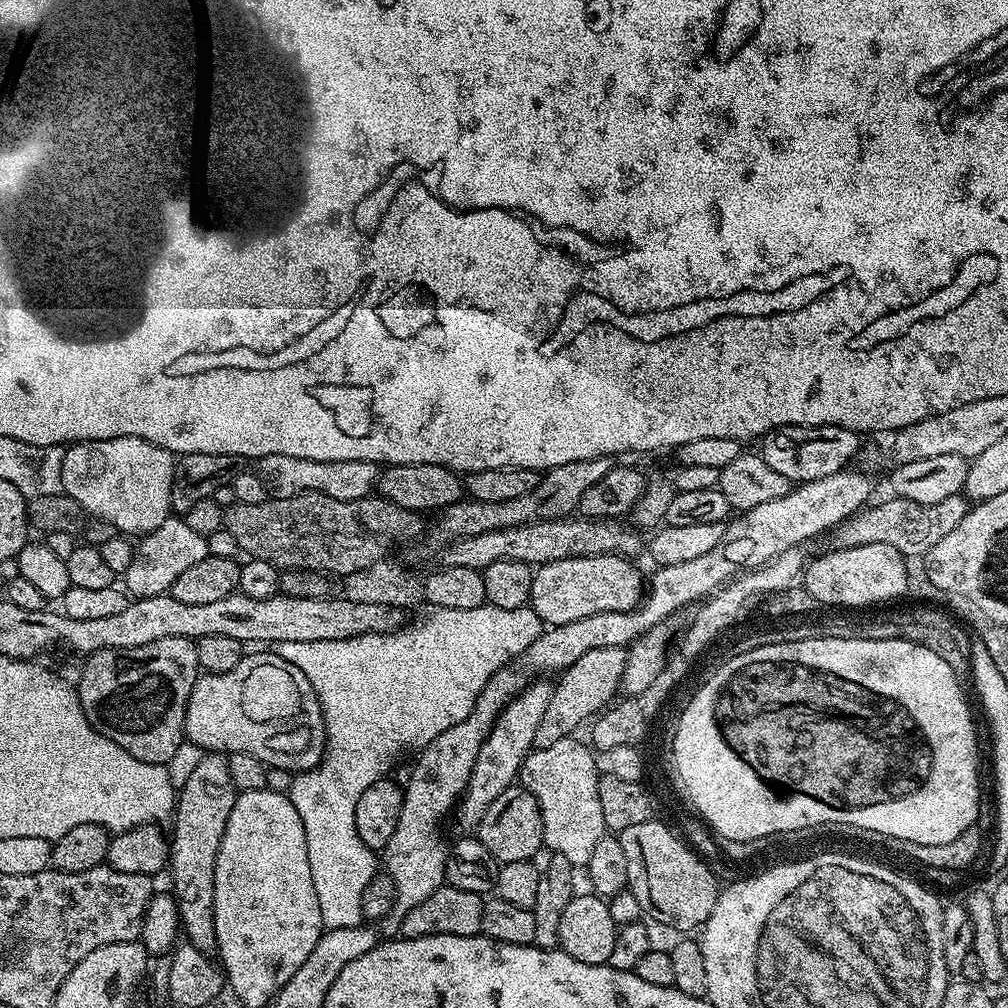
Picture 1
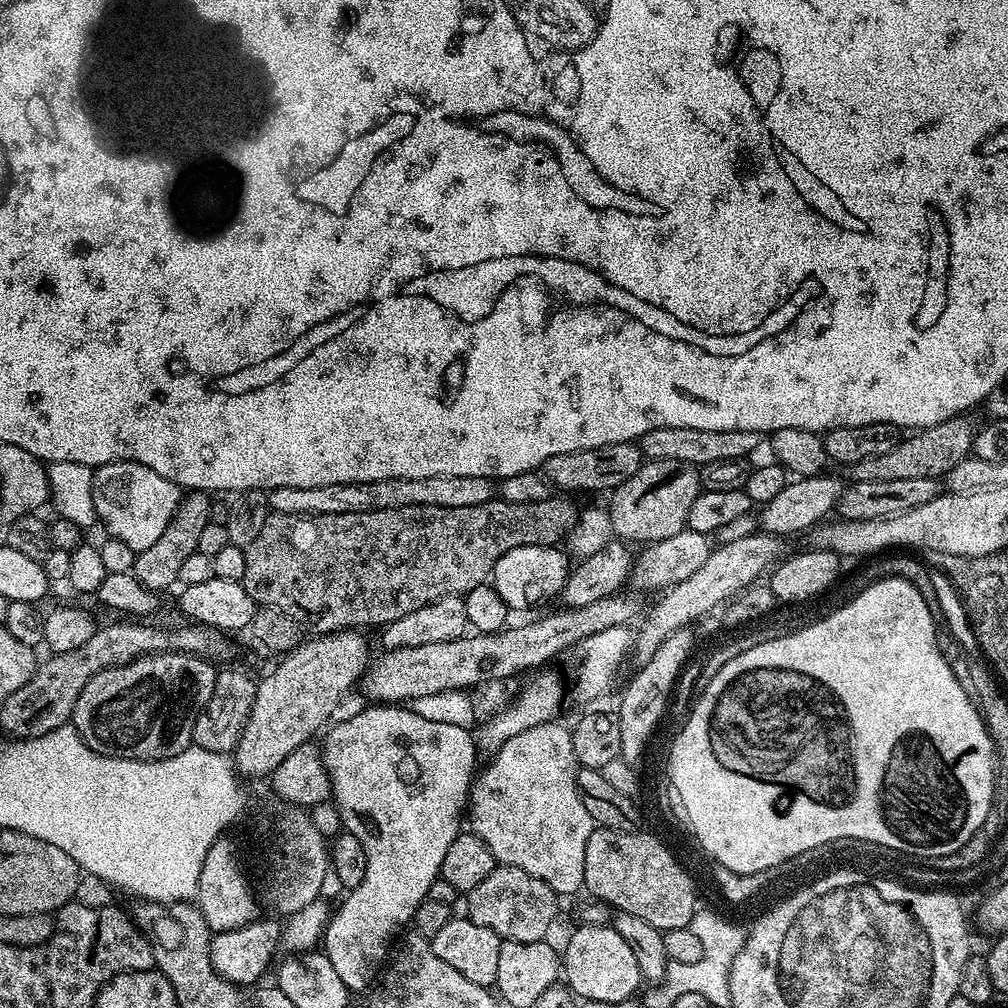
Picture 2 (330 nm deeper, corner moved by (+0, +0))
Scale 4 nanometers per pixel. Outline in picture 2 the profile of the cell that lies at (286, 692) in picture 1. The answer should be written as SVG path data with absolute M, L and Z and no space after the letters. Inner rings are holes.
M370 706L366 710L354 714L354 718L333 723L327 729L327 732L329 731L328 737L325 738L324 744L322 743L324 768L328 772L329 782L332 783L331 799L340 812L340 823L343 831L354 834L358 838L358 842L362 842L362 846L366 846L366 878L339 901L339 904L341 903L340 909L337 912L335 909L331 913L328 929L324 932L322 941L322 951L324 955L330 958L330 966L334 966L338 978L342 978L342 982L348 987L349 993L352 994L363 993L379 977L389 959L390 949L393 947L394 941L401 935L402 930L411 925L414 910L418 910L420 903L428 899L430 886L439 877L442 858L446 858L446 850L450 850L450 842L454 842L454 838L459 836L462 831L460 816L462 820L466 809L469 807L474 777L478 772L478 767L476 768L478 744L473 733L471 736L460 724L451 724L448 720L431 720L430 717L423 716L420 712L411 712L408 708L411 707Z

